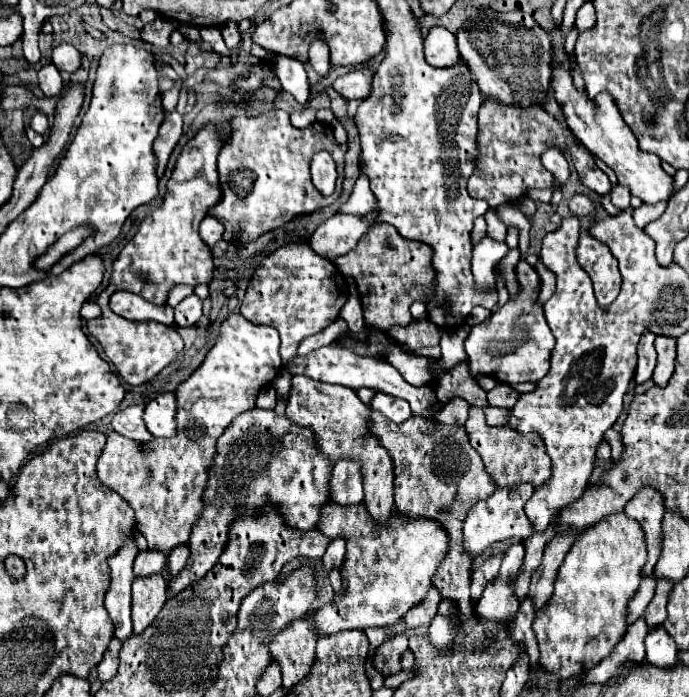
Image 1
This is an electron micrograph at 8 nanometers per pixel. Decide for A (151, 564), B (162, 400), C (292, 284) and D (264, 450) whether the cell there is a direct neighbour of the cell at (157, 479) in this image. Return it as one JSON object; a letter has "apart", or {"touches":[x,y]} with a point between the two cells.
{"A":{"touches":[159,552]},"B":{"touches":[175,418]},"C":{"touches":[270,326]},"D":{"touches":[212,467]}}

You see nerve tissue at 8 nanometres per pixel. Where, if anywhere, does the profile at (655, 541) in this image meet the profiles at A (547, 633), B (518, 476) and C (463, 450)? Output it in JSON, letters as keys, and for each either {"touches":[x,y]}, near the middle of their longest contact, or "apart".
{"A":{"touches":[644,538]},"B":"apart","C":"apart"}

